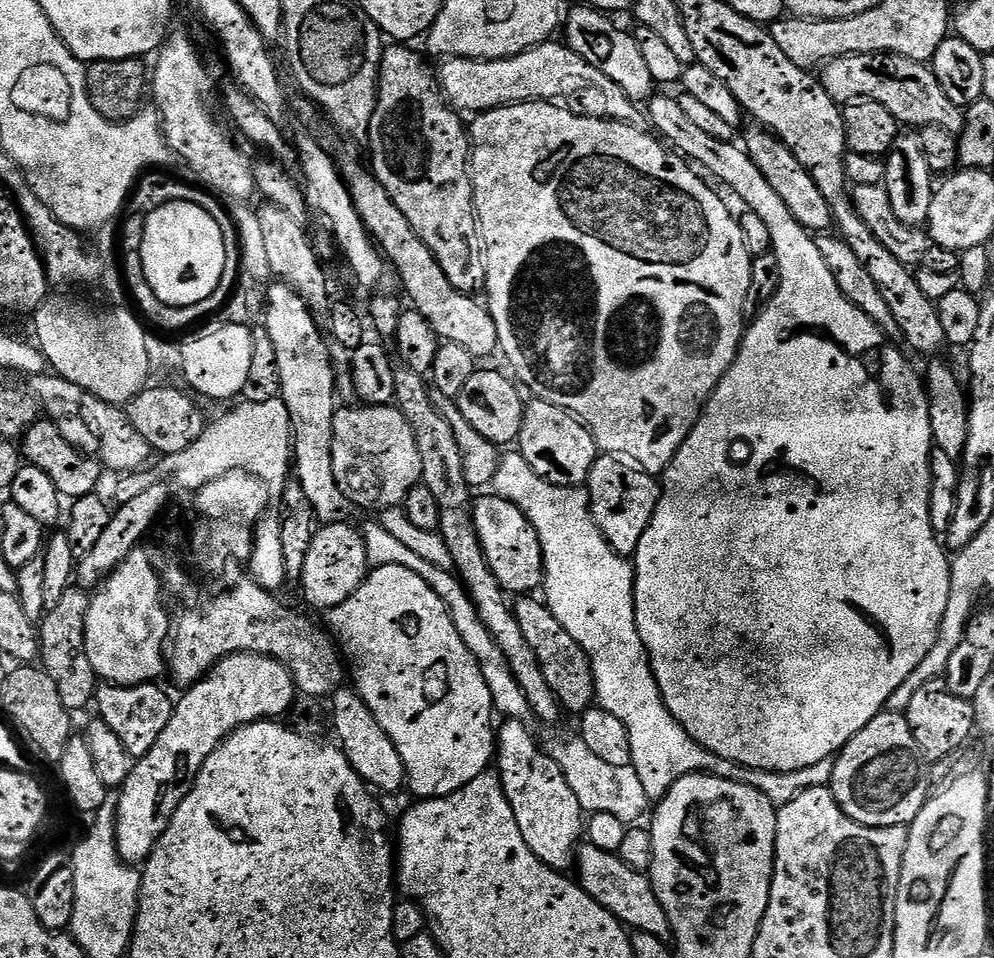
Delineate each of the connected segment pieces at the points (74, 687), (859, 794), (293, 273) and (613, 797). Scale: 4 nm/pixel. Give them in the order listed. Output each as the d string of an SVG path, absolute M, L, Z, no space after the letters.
M70 586L58 605L49 609L38 626L41 669L55 686L62 704L71 712L91 705L98 678L85 652L85 614L89 609L89 595L78 586Z
M879 712L869 724L858 730L858 734L854 734L854 738L850 738L850 742L835 757L835 762L830 787L836 807L862 826L910 826L914 818L918 818L922 806L929 803L925 765L910 734L905 713Z
M264 206L261 210L260 216L258 215L258 227L262 234L262 243L266 249L266 258L270 262L272 276L279 283L288 285L293 292L298 293L313 313L327 313L330 308L328 276L320 269L322 261L316 256L309 233L297 226L282 210L271 206Z
M572 734L569 740L552 740L546 744L546 755L562 770L574 798L578 798L581 809L591 814L612 814L626 826L637 823L636 820L647 808L650 808L648 795L642 790L642 782L631 766L609 766L600 758L590 754L586 742L579 734Z

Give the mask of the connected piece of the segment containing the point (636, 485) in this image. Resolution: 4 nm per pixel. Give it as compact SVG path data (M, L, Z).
M600 454L590 470L586 487L592 521L596 523L606 542L620 556L635 557L638 542L642 542L642 534L646 534L660 501L660 484L657 477L648 475L621 457Z

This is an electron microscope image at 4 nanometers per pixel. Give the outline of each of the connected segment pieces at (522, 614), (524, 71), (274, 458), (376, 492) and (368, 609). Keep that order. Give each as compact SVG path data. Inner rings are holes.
M524 594L515 601L514 611L518 620L518 627L526 638L526 646L534 654L534 658L542 670L542 678L546 678L546 686L554 690L561 709L565 713L576 712L583 714L593 707L596 698L596 687L592 678L592 668L584 657L584 652L572 638L566 634L562 622L554 618L554 614L548 608L547 603L531 595Z
M545 42L527 48L525 52L507 60L465 60L448 58L435 73L438 91L449 108L457 113L479 114L508 104L554 104L573 112L575 116L589 116L595 120L615 120L617 124L635 125L637 105L625 96L602 70L590 66L586 58L578 58L567 43Z
M277 398L261 404L241 403L239 407L226 413L216 424L222 435L228 436L232 432L232 436L208 445L204 445L203 439L198 439L178 454L157 459L156 465L153 463L139 472L121 475L117 479L120 481L117 482L116 489L112 492L115 503L121 505L134 502L134 498L138 498L138 494L142 494L144 490L150 490L150 486L165 482L171 482L173 485L176 483L182 491L195 494L212 480L234 471L248 473L269 489L282 489L294 464L292 423L283 399Z
M355 406L356 408L341 407L336 417L332 419L332 461L334 462L334 478L338 482L338 490L348 499L349 505L360 508L376 508L375 510L387 510L403 505L406 494L415 484L421 483L422 454L418 454L418 442L414 438L414 432L408 419L395 406Z
M382 566L381 568L373 567L362 582L362 586L358 586L358 590L354 594L350 594L350 598L346 598L346 602L342 602L337 608L333 608L327 613L329 624L327 627L342 653L343 659L350 665L351 679L352 676L356 679L354 681L356 693L366 702L366 706L374 714L378 726L382 726L382 730L390 738L390 742L394 742L404 763L407 787L410 789L411 795L416 798L452 796L455 792L459 792L462 786L466 786L474 778L478 778L478 774L485 772L494 760L494 728L488 725L492 716L494 717L490 686L486 686L486 678L482 678L482 670L476 665L472 653L466 650L462 638L458 638L458 630L452 621L453 613L448 612L444 603L446 603L445 597L438 595L426 582L422 582L422 578L418 578L418 574L414 574L414 570L406 570L406 566Z

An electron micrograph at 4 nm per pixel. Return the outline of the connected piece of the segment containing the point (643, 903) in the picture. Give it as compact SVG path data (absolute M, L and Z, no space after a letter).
M587 842L581 843L574 853L574 876L586 895L597 906L606 909L615 920L620 921L625 929L661 938L669 935L666 914L656 900L649 877L632 872L617 853L598 850L598 846Z

